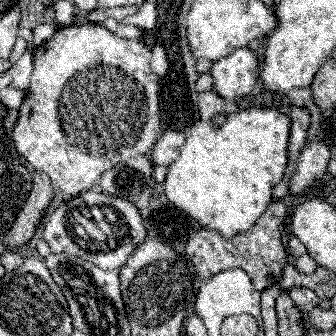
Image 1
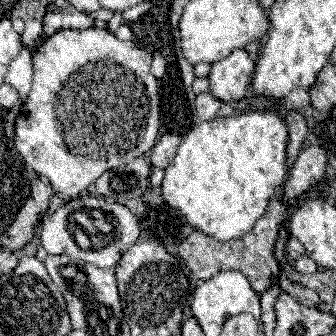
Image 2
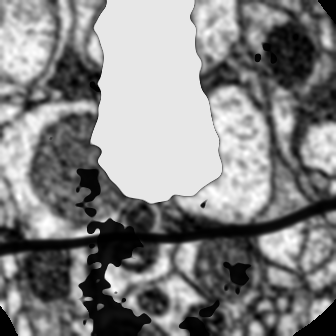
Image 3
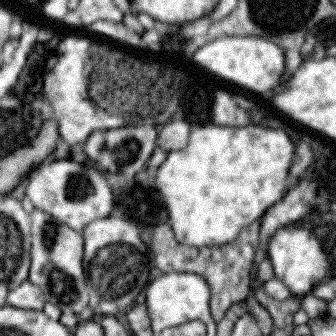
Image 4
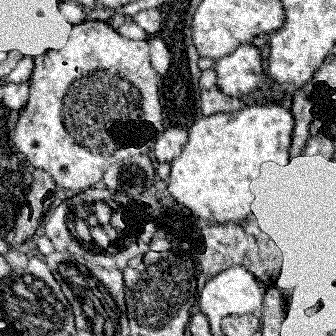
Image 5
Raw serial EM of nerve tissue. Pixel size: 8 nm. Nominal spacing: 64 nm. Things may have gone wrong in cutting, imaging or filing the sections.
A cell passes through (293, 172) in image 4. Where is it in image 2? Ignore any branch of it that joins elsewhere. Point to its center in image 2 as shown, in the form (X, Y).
(297, 126)

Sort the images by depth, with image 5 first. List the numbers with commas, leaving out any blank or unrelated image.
5, 1, 2, 3, 4

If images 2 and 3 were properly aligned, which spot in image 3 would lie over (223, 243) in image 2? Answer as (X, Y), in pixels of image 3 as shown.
(258, 214)

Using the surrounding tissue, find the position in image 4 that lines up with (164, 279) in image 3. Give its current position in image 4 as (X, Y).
(74, 229)

